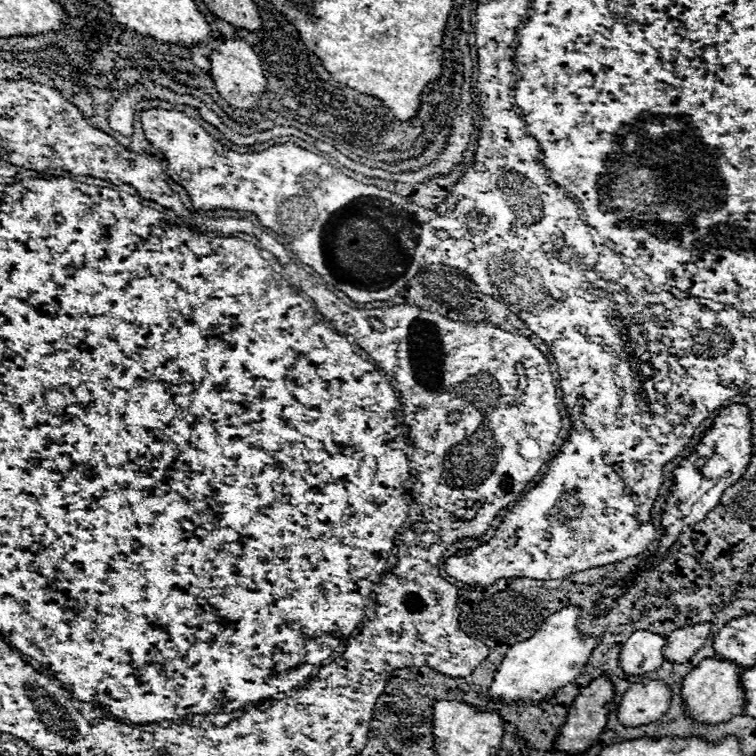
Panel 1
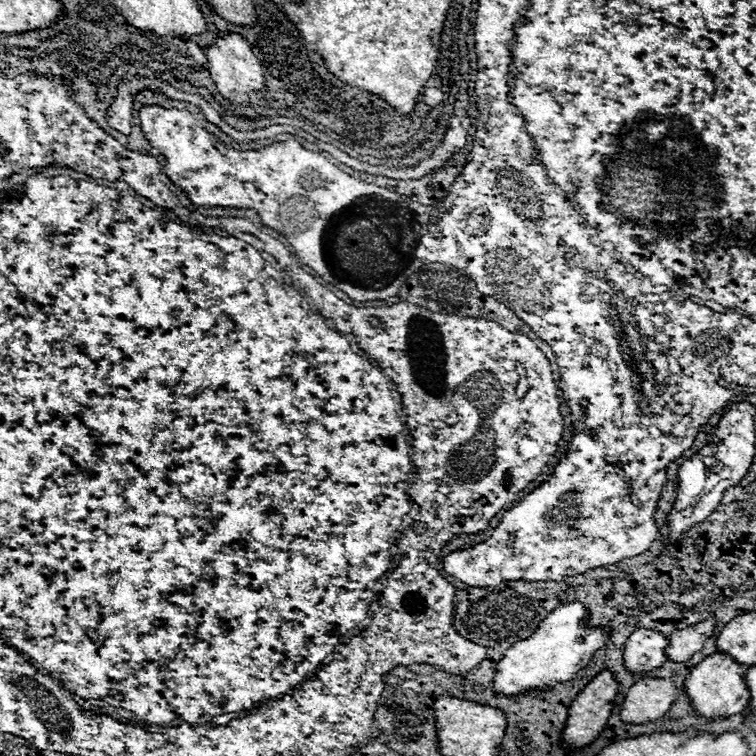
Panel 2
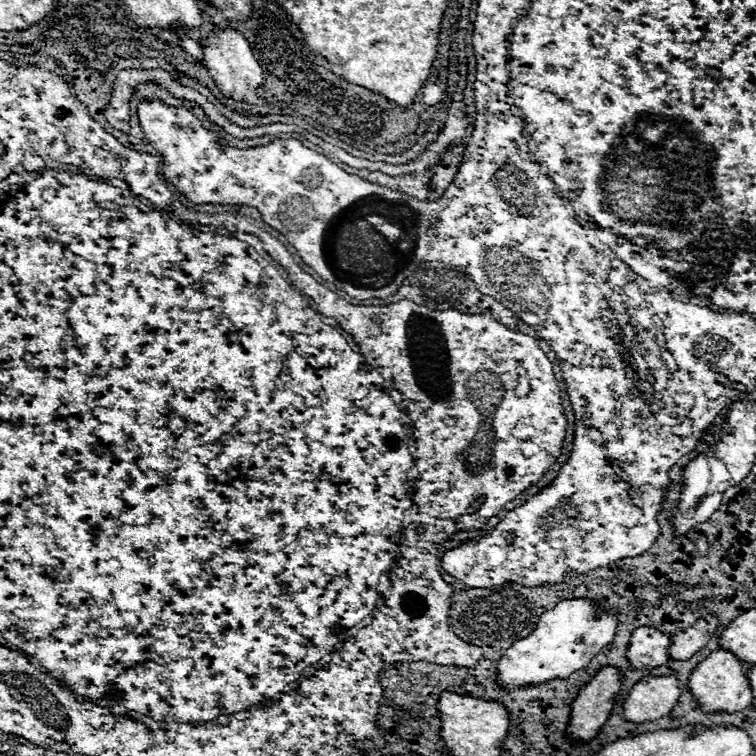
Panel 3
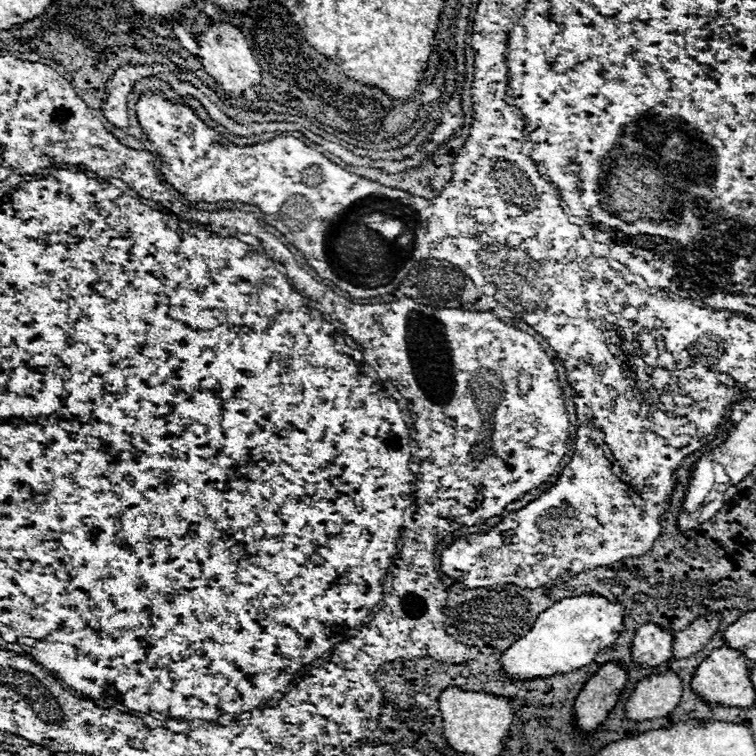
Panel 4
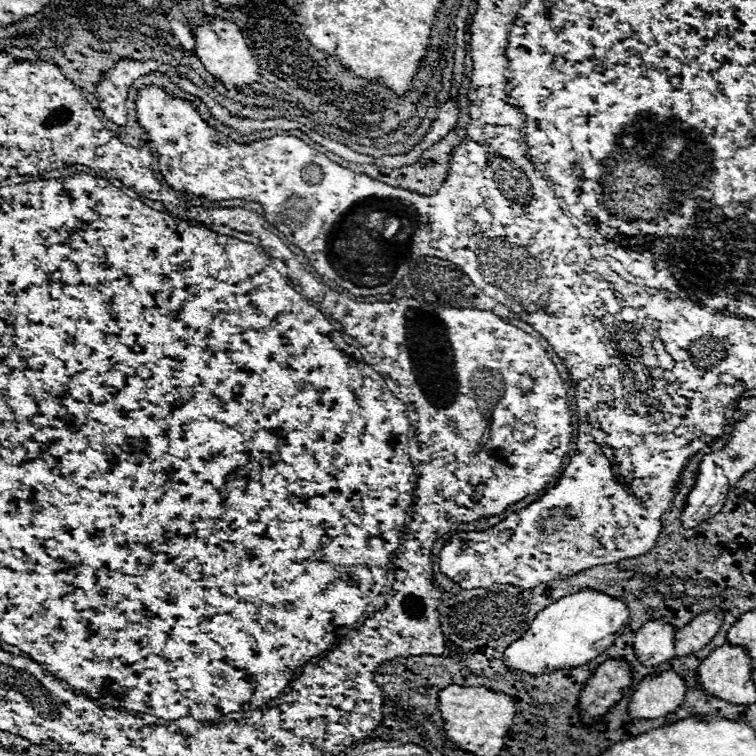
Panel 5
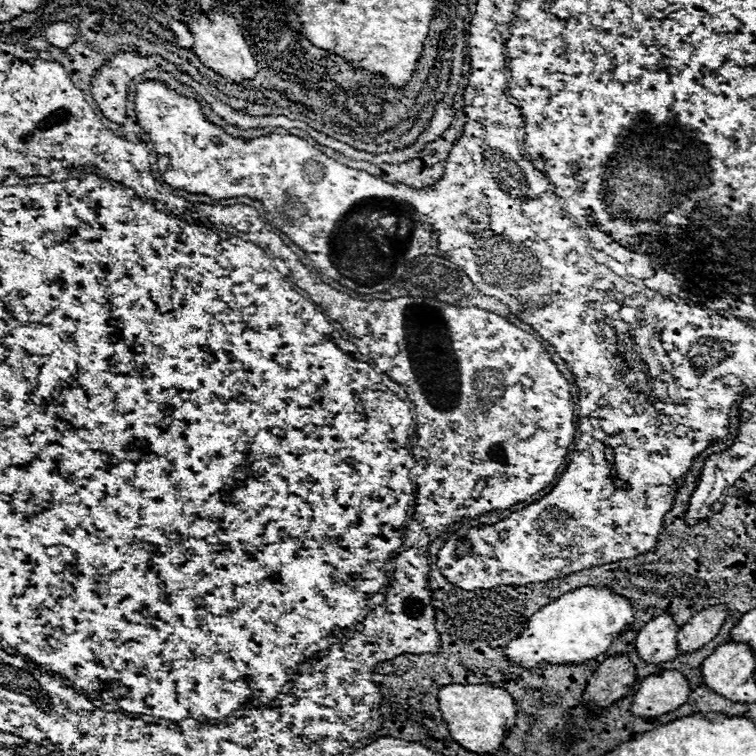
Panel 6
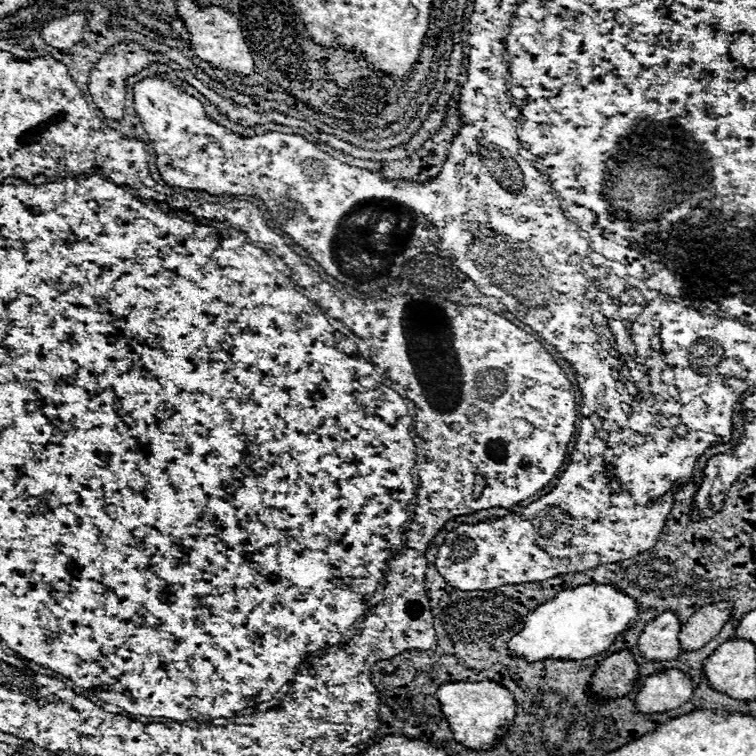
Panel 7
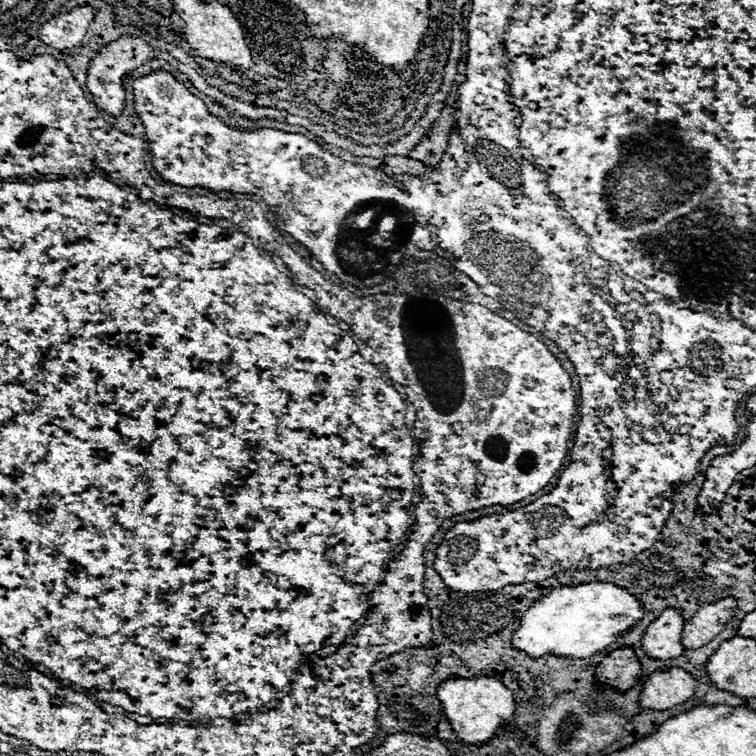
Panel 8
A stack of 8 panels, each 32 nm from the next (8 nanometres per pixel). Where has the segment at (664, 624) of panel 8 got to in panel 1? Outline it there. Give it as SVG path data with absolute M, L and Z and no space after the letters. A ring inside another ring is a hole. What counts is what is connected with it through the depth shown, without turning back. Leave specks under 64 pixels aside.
M636 630L620 652L622 668L628 674L644 674L662 666L664 656L662 648L666 646L666 638L648 630Z

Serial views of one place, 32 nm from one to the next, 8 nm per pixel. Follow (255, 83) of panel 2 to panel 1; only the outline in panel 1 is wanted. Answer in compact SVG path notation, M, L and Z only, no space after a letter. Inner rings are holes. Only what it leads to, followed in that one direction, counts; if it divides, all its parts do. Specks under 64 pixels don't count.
M222 38L218 46L208 54L210 60L210 76L220 92L220 96L234 108L254 108L258 102L258 96L266 90L268 82L264 78L262 64L258 56L252 52L252 48L242 38Z

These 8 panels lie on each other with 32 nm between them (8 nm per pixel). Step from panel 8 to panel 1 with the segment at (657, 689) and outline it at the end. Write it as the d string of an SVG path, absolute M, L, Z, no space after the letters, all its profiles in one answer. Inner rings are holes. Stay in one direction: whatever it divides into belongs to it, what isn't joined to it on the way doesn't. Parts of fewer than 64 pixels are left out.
M644 680L632 684L616 710L624 726L642 726L664 716L672 702L672 688L662 680Z

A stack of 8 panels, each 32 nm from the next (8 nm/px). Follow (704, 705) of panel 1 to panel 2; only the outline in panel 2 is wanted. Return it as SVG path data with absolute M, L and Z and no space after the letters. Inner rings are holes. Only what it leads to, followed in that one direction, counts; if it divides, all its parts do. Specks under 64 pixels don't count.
M714 652L712 656L704 658L696 668L692 668L688 680L684 682L692 706L706 718L718 718L724 714L732 716L736 712L744 712L750 704L750 692L744 680L744 670L746 666L738 664L732 656L724 652Z

